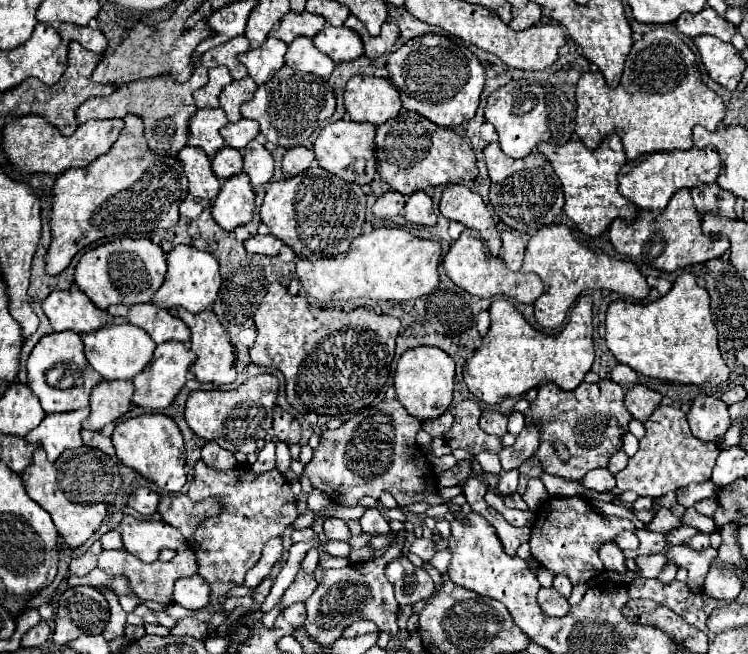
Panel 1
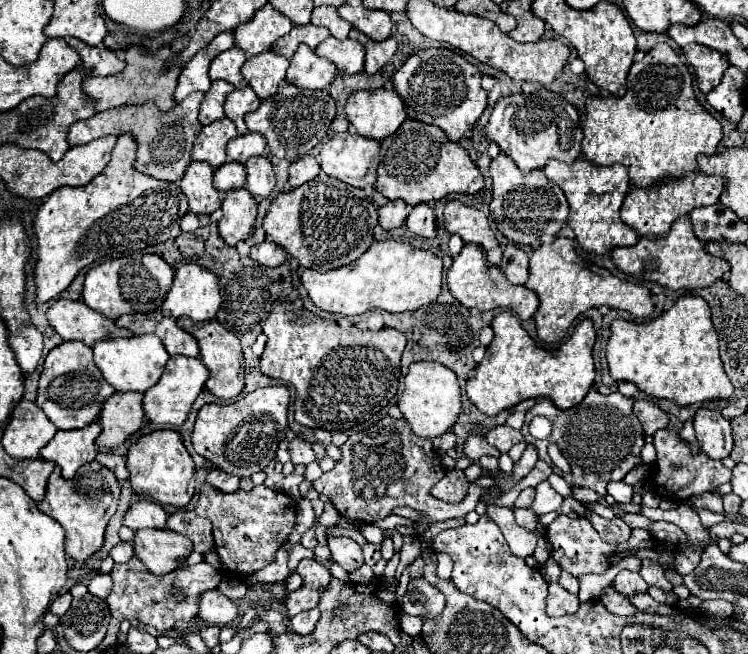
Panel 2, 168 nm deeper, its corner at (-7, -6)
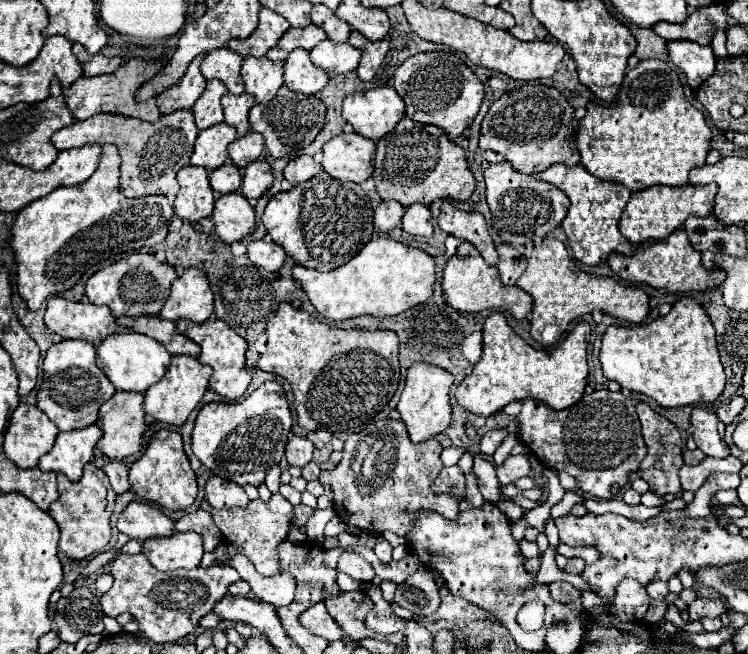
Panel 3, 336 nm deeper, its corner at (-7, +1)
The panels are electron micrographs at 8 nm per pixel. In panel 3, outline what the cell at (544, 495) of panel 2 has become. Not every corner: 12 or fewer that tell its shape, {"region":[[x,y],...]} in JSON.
{"region":[[402,420],[350,434],[322,472],[348,526],[406,536],[418,510],[448,520],[432,492],[442,446]]}

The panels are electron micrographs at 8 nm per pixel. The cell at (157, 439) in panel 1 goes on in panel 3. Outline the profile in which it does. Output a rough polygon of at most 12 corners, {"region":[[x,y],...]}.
{"region":[[160,430],[130,466],[132,490],[168,512],[196,500],[178,432]]}

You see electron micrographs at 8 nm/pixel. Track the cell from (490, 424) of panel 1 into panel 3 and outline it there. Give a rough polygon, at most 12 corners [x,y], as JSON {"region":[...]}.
{"region":[[492,430],[480,442],[480,454],[492,456],[508,430]]}

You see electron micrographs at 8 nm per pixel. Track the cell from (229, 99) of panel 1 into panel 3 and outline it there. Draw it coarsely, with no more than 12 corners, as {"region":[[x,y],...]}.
{"region":[[252,94],[222,96],[224,122],[246,136]]}

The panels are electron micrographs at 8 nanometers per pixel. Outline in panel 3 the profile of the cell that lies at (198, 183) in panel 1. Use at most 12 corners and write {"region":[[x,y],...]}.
{"region":[[184,166],[174,216],[196,224],[214,210],[208,170]]}

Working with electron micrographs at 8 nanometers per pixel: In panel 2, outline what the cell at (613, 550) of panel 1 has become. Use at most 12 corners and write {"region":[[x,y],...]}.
{"region":[[620,571],[614,589],[622,595],[648,589],[640,573]]}

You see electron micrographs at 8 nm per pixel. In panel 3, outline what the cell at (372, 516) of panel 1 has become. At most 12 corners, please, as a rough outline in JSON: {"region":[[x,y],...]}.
{"region":[[384,538],[376,542],[374,552],[382,562],[392,560],[392,546]]}

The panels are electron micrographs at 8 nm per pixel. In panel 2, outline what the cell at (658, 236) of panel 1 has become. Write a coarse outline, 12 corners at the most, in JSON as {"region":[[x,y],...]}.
{"region":[[688,215],[668,235],[612,249],[624,273],[668,289],[712,285],[726,259],[696,239]]}

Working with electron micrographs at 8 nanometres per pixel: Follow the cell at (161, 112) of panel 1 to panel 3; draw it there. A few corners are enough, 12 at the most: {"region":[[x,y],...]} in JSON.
{"region":[[192,110],[158,122],[96,114],[52,136],[60,150],[114,144],[120,190],[178,192],[198,128]]}

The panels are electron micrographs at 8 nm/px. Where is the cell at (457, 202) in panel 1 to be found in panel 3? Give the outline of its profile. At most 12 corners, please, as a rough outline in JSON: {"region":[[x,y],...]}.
{"region":[[444,200],[442,232],[474,244],[490,266],[498,264],[482,214],[456,210]]}

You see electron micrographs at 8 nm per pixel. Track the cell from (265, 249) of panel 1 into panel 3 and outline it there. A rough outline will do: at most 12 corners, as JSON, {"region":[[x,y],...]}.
{"region":[[274,242],[248,244],[248,258],[268,272],[282,268],[286,252]]}

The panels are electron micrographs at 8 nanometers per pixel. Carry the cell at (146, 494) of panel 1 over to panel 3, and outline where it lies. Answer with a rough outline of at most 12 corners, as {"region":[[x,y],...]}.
{"region":[[130,502],[116,528],[140,542],[174,534],[174,522],[148,502]]}

